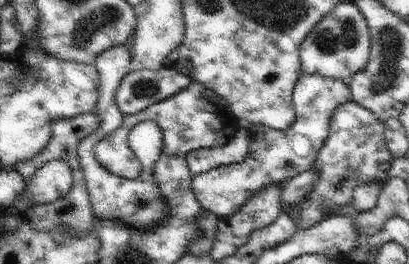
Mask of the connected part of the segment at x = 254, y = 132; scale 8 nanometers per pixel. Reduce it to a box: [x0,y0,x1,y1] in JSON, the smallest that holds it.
[191,73,351,218]

